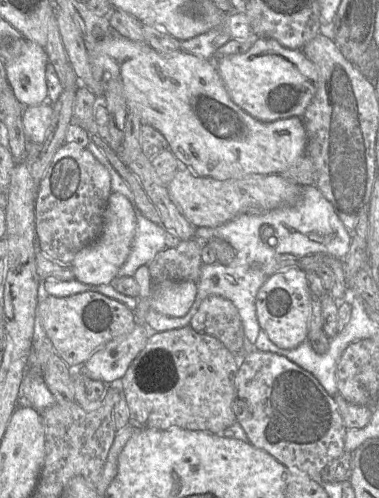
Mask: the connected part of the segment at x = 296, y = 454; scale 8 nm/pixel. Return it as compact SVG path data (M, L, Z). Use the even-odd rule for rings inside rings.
M256 349L247 353L236 375L234 412L248 442L266 451L289 469L304 473L317 482L321 482L319 476L323 467L344 452L347 429L334 398L314 375L282 355Z

